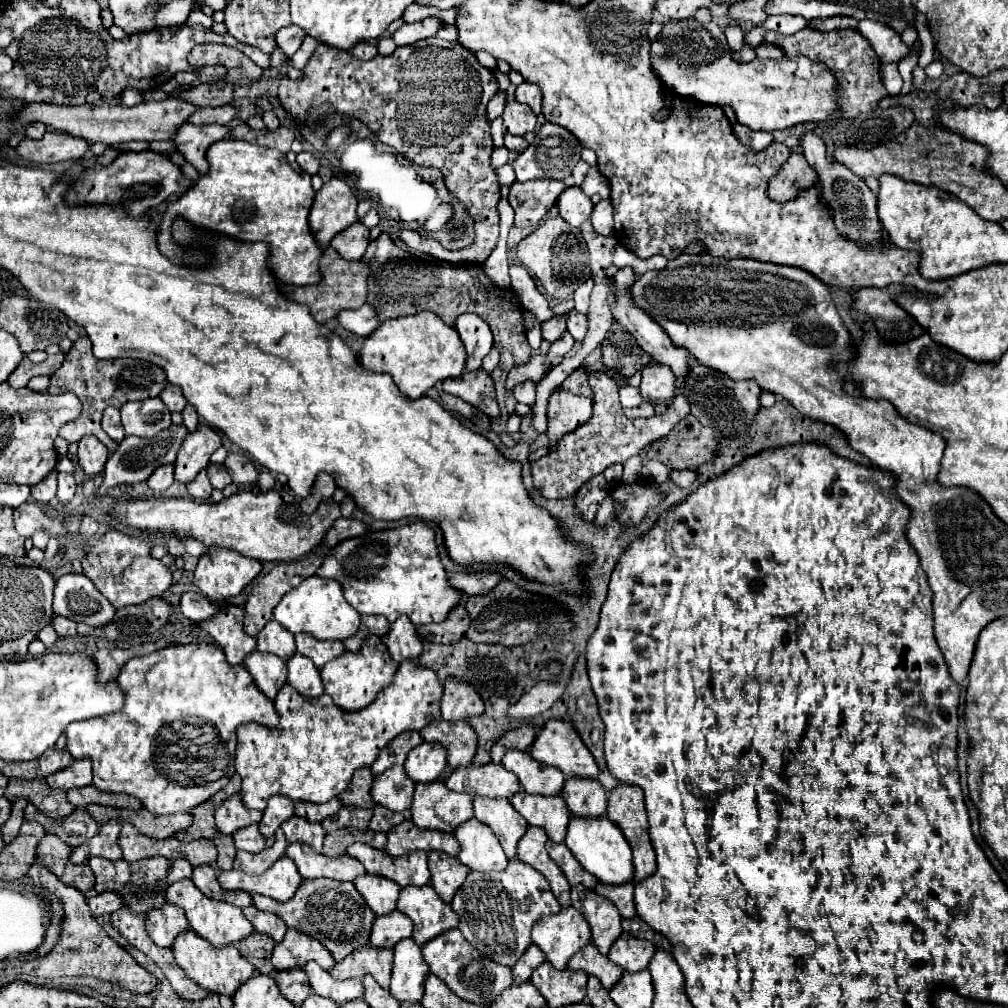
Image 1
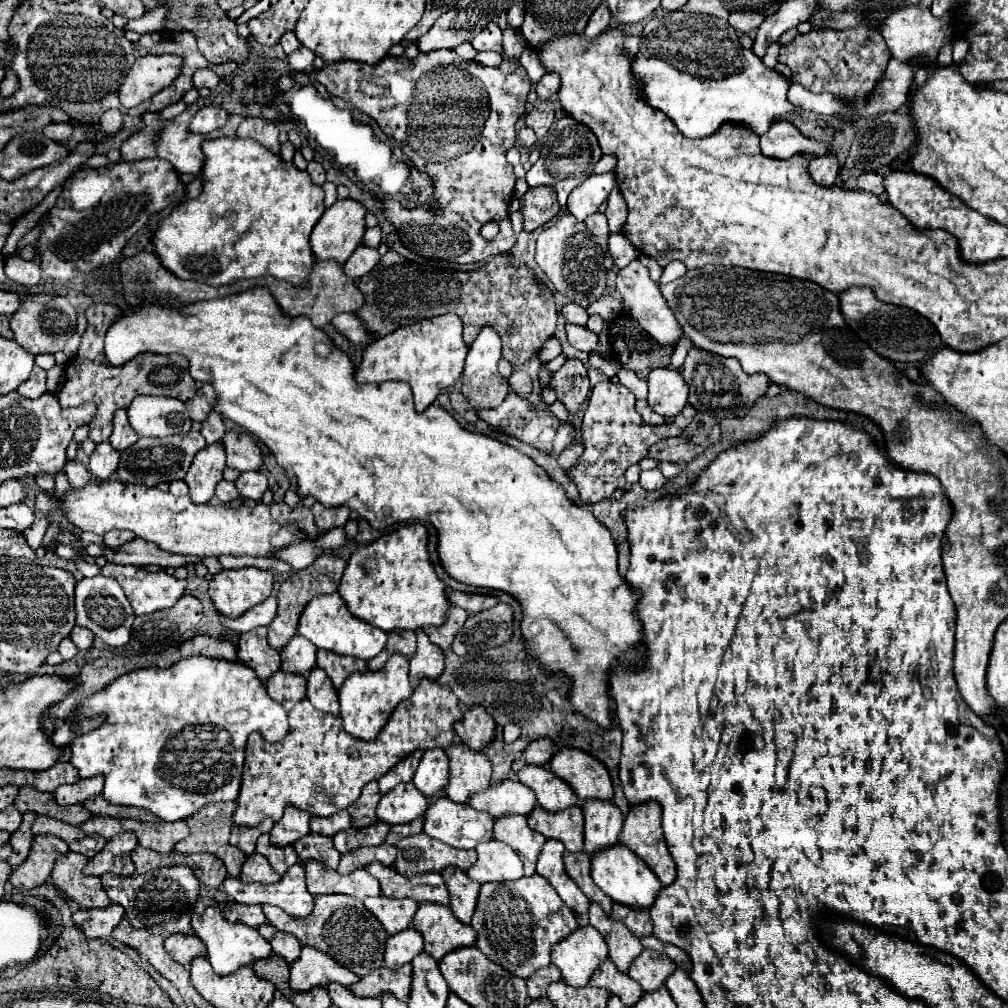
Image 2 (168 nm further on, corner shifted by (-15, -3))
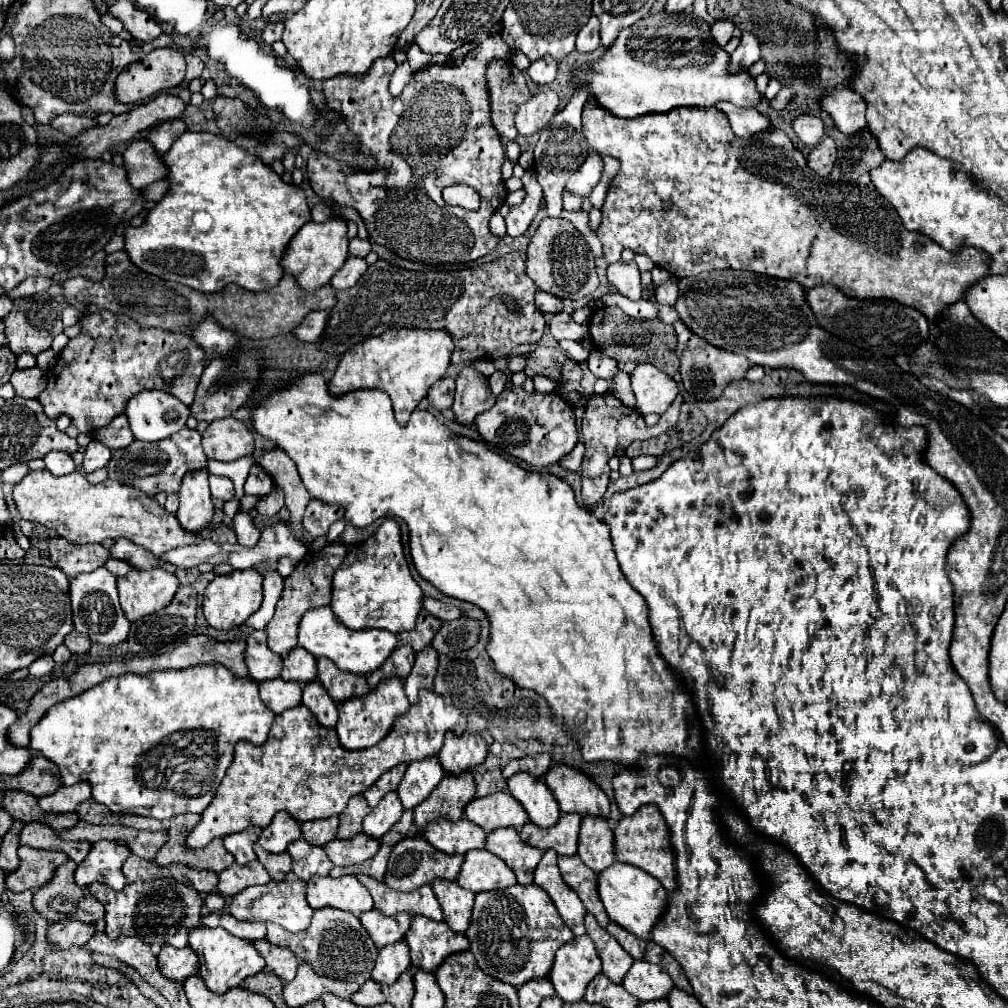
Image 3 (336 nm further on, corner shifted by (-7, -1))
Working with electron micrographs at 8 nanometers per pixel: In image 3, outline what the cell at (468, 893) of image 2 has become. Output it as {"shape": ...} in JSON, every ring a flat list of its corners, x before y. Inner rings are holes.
{"shape":[[433,881,431,883,433,893,443,909,445,923,455,933,465,933,467,925,471,923,471,909,475,895,463,887,459,887,455,881]]}

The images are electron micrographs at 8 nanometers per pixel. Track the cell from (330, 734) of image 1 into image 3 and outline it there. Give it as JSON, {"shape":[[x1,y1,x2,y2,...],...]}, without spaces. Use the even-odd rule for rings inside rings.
{"shape":[[421,689,419,703,395,721,395,727,383,741,363,751,341,749,335,729,319,725,305,705,287,709,275,717,269,739,263,745,251,745,247,741,235,745,233,763,185,845,191,851,197,851,215,837,223,839,225,835,239,833,251,825,267,827,279,811,291,813,297,823,339,815,353,795,365,793,395,765,437,757,447,731,465,735,467,717,453,705,447,705,443,697,431,689]]}

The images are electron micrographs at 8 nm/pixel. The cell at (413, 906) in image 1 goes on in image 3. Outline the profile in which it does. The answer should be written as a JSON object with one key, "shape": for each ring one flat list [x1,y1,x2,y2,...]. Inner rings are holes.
{"shape":[[413,917,405,943,409,945,411,965,429,973,433,973,449,955,469,949,465,935,449,929,445,921,437,923,427,917]]}

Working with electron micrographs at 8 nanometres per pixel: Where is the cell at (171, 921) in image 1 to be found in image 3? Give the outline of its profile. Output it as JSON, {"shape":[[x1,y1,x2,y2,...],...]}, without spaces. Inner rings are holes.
{"shape":[[163,945,157,959,159,959,159,969,163,977,177,983,183,983,185,979,197,975,199,971,199,959,191,951,191,947,177,949,173,945]]}

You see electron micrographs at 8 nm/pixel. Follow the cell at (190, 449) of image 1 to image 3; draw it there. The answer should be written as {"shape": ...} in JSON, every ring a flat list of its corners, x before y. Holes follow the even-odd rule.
{"shape":[[195,471,183,479,177,521,187,533,201,533,211,525,213,503,209,493,209,471]]}

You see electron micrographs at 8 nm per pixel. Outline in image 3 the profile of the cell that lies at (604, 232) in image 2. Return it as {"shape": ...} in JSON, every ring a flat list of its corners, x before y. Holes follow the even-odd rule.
{"shape":[[567,189,563,191,563,207,567,211,579,211,581,201,583,201,583,197,575,197,575,193,567,193]]}

